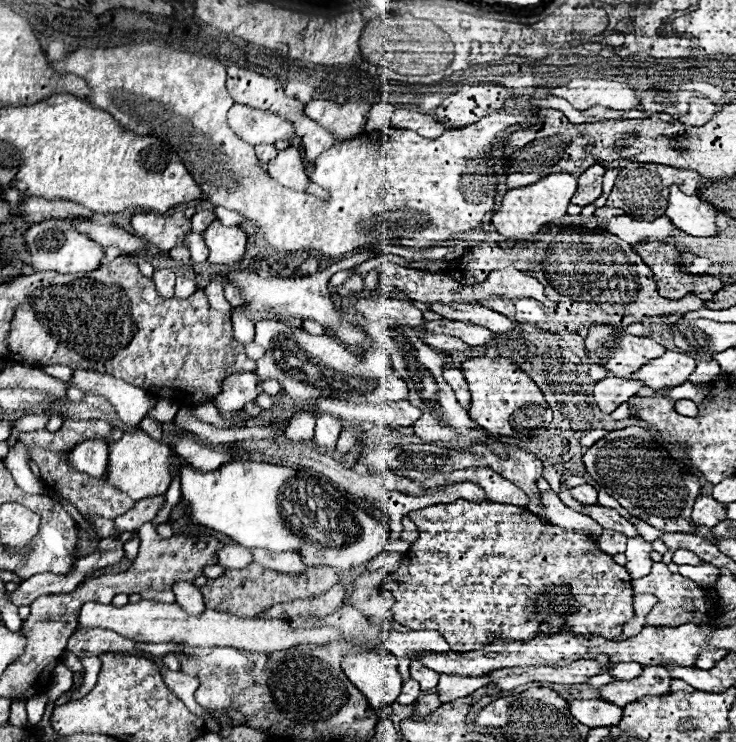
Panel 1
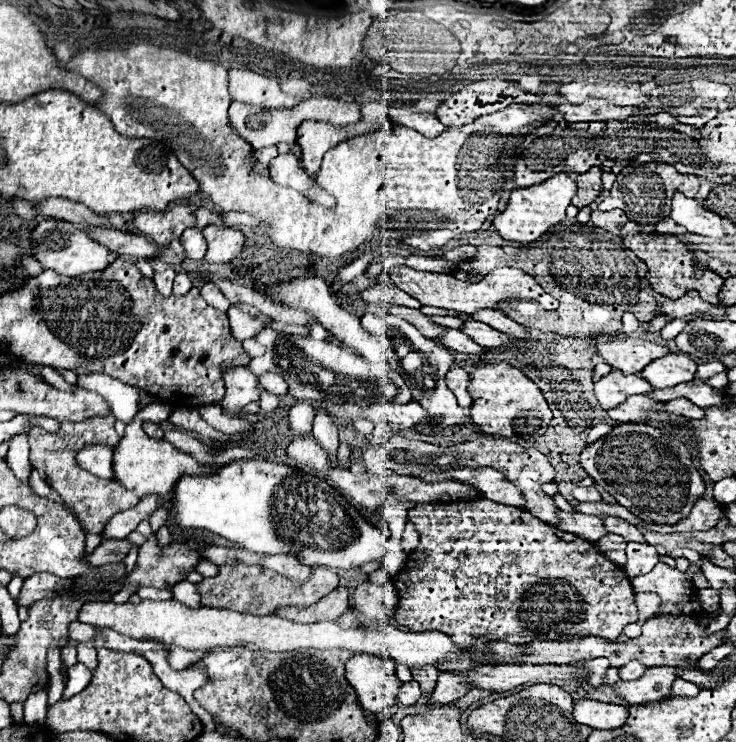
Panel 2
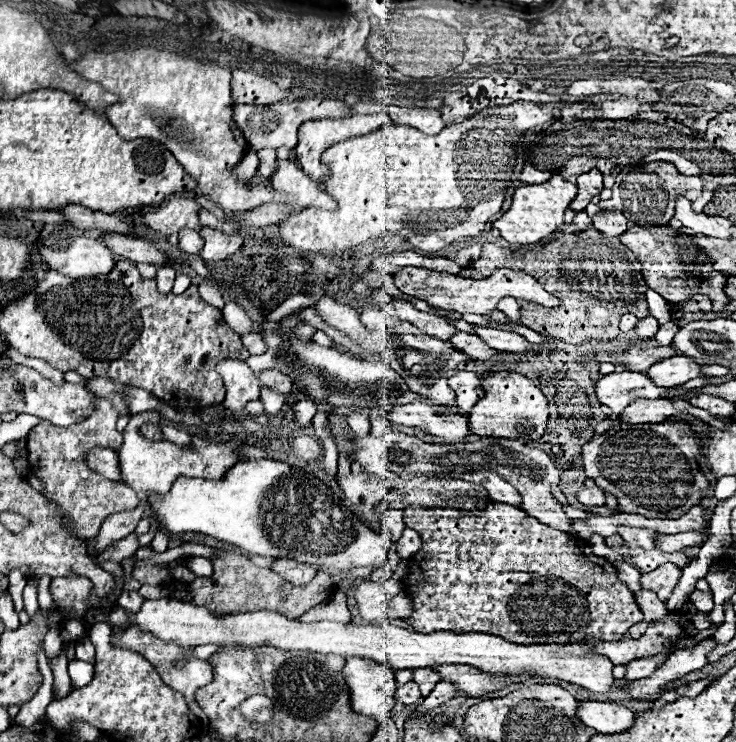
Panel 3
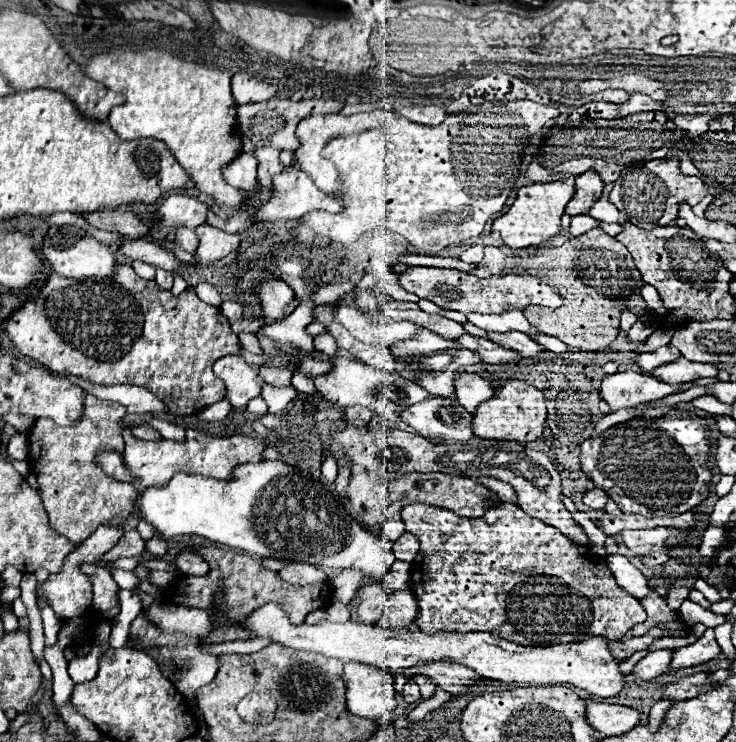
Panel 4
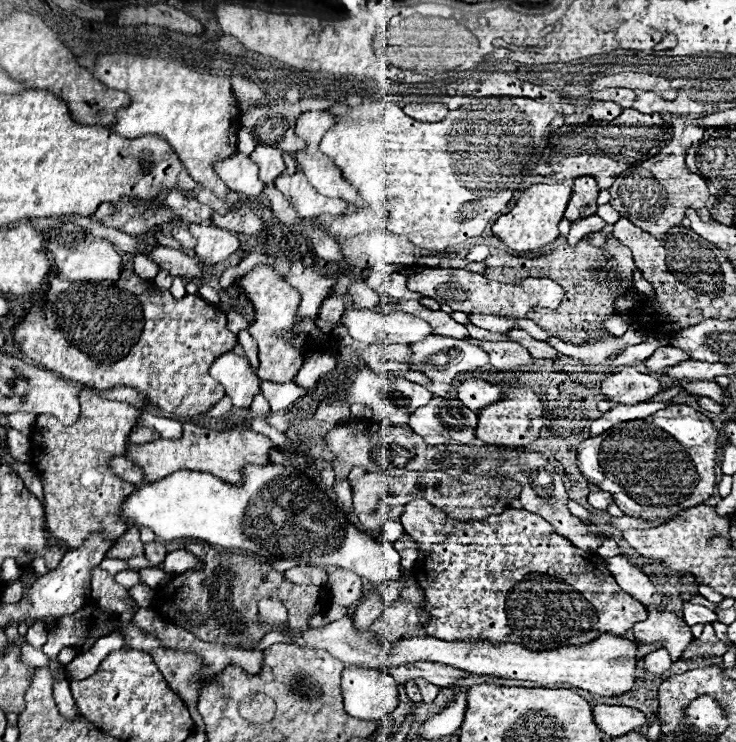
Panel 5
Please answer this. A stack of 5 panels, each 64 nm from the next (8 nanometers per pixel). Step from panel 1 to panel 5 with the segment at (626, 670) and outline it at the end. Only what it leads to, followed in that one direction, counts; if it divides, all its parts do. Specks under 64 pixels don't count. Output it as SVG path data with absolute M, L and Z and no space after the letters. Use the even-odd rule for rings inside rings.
M664 648L650 652L650 654L642 660L642 668L644 668L648 674L652 674L652 676L666 672L666 670L670 668L670 664L672 664L672 658L670 658L668 650L664 650Z

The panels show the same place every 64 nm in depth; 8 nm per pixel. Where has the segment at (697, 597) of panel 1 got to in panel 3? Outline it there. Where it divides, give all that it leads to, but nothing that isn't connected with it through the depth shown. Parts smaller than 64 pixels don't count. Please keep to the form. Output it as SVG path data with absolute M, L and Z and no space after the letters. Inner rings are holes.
M662 564L658 566L654 572L648 572L648 574L642 574L640 578L640 586L642 590L652 590L656 592L664 602L672 596L678 580L682 576L682 570L676 566L676 564Z

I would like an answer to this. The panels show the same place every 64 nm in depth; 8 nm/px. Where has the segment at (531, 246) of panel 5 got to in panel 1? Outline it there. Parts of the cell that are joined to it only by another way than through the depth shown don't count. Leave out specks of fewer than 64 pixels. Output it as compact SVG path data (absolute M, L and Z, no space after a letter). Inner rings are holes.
M552 172L552 174L544 176L542 180L530 184L530 186L508 190L502 198L498 212L494 212L494 216L492 216L492 224L496 226L496 230L502 236L530 240L534 234L538 234L538 230L544 224L558 220L566 214L566 206L570 204L570 198L572 198L574 192L576 192L576 176L574 174Z

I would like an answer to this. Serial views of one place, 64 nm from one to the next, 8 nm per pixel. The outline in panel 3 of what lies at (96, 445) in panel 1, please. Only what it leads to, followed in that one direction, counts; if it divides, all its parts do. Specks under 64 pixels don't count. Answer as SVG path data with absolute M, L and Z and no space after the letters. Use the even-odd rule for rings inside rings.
M94 448L86 454L86 464L98 472L102 478L108 480L120 480L118 472L118 454L110 448Z

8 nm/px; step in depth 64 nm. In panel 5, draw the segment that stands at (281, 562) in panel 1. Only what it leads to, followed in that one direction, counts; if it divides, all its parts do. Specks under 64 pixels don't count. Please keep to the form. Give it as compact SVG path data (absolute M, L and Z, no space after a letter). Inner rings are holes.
M294 566L290 570L284 572L286 580L294 582L294 584L314 584L320 586L328 580L328 572L324 572L322 568L316 566Z

